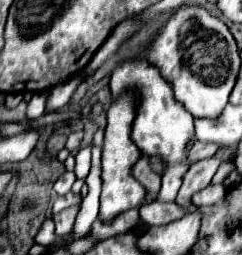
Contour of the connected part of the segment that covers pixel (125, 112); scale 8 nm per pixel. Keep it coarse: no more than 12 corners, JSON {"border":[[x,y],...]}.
{"border":[[135,96],[113,98],[103,144],[99,216],[145,204],[131,176],[141,158],[131,142]]}

